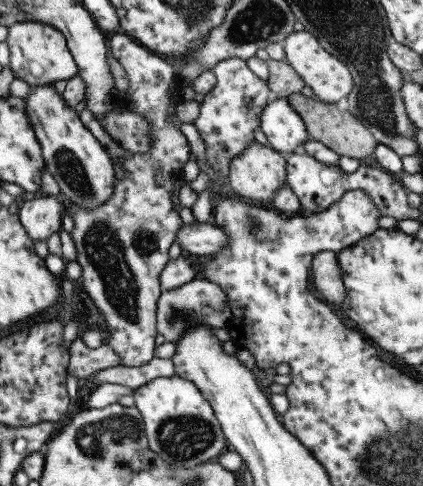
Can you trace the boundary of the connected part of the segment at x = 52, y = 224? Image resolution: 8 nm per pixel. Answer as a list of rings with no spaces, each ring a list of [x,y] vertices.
[[[47,195],[26,200],[17,214],[28,237],[36,241],[47,241],[52,233],[62,229],[62,209],[64,205],[57,195]]]

